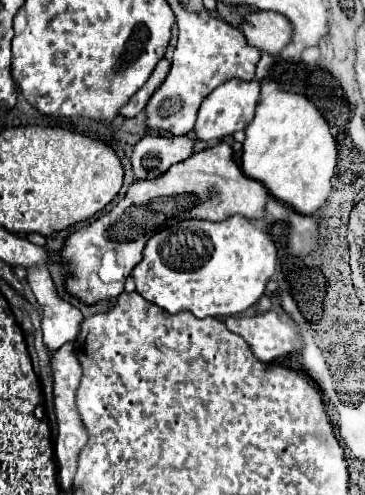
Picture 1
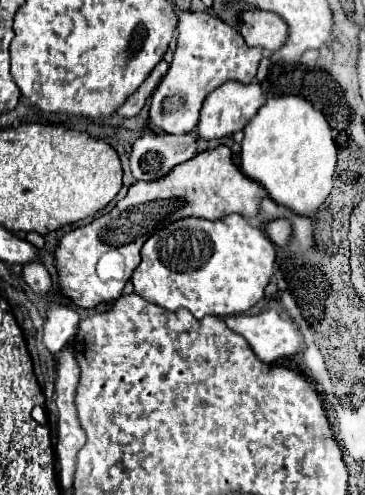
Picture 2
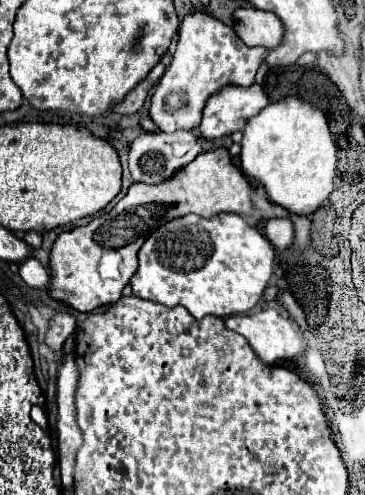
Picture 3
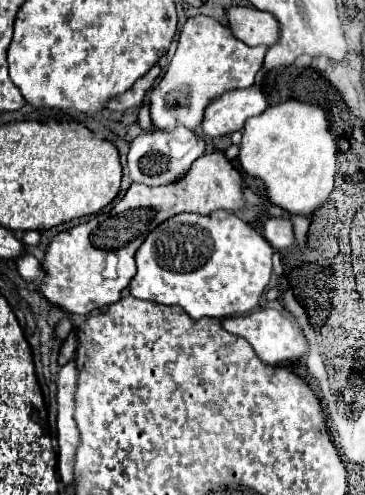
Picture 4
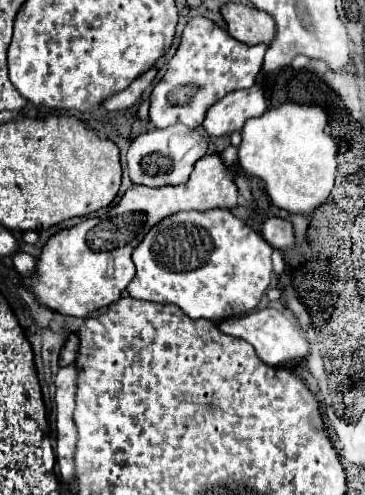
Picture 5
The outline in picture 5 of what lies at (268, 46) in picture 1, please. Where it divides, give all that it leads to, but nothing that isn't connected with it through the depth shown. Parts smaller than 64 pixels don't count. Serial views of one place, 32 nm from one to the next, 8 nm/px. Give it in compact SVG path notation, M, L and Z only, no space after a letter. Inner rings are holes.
M226 4L222 8L222 16L226 20L230 36L236 40L256 46L256 44L272 44L276 38L276 22L270 14L244 4Z

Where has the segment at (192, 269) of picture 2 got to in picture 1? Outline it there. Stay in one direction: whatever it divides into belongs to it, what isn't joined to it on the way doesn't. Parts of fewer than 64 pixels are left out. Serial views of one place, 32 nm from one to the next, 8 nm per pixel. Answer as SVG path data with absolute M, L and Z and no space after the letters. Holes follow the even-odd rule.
M232 216L224 222L208 222L208 220L182 220L170 228L156 232L144 250L142 262L132 270L136 280L136 292L140 292L146 300L158 304L160 308L176 314L176 312L192 312L196 318L226 318L254 306L264 294L266 282L276 272L278 250L270 234L256 228L244 216Z

